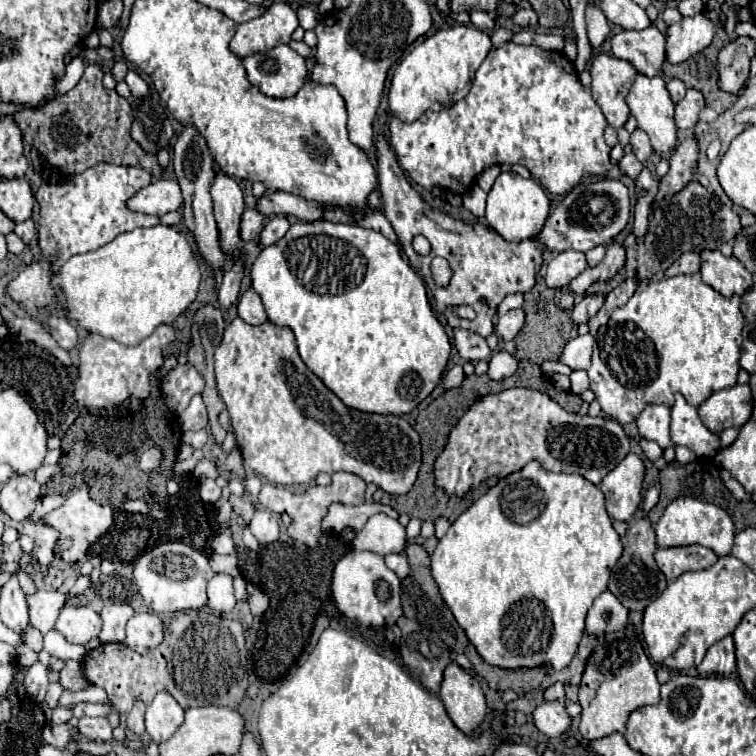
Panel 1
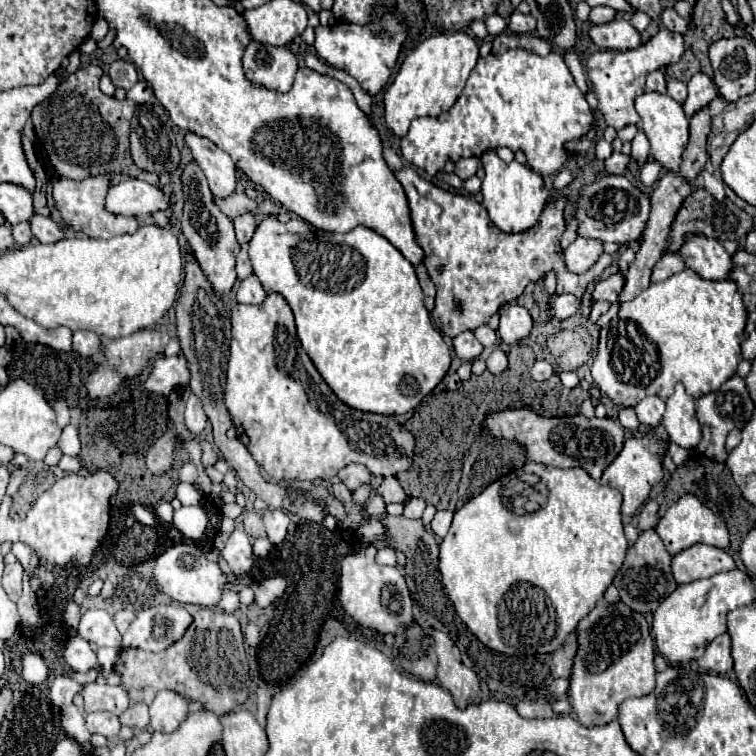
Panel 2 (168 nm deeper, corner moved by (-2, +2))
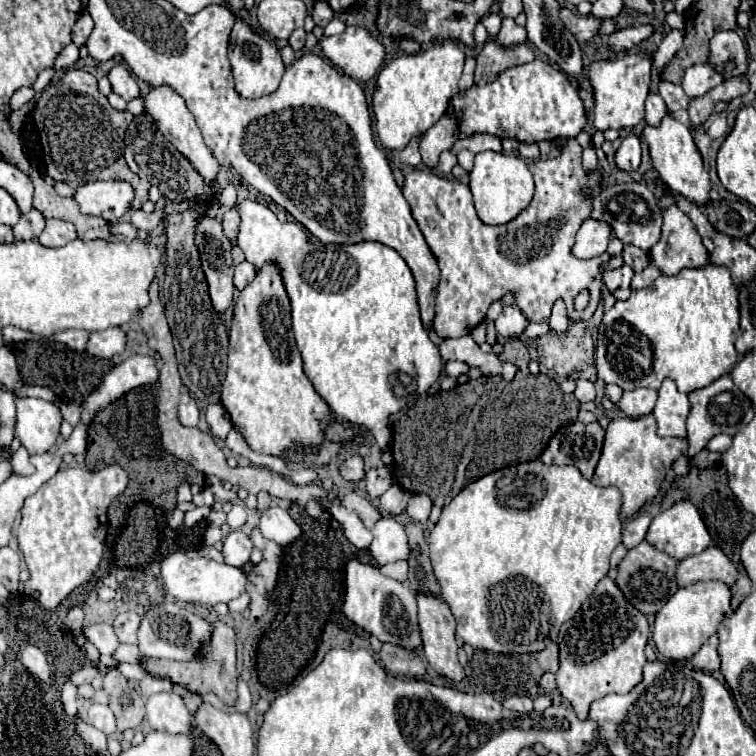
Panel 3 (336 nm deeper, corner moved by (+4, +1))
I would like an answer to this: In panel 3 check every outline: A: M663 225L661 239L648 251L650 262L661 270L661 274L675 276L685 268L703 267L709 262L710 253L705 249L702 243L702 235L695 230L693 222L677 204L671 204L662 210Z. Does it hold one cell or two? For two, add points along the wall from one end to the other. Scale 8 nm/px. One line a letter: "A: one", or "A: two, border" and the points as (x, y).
A: one

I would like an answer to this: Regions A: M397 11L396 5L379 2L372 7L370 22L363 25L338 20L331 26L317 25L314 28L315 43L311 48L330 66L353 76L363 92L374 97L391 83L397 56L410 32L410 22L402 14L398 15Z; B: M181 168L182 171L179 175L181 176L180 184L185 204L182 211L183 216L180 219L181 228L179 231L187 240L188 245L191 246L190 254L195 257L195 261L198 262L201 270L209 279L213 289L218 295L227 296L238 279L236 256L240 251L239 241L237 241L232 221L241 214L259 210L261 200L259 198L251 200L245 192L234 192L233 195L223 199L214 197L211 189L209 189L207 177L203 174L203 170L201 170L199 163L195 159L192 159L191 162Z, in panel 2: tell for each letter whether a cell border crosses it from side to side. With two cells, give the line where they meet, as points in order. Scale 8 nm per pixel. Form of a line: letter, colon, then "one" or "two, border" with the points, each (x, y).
A: one
B: two, border (214, 197), (216, 205), (232, 220)

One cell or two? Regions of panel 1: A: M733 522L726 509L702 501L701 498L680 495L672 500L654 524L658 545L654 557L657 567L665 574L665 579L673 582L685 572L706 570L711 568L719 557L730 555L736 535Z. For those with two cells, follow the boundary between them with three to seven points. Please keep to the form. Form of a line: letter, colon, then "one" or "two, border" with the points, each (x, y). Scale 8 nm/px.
A: two, border (657, 547), (674, 547), (699, 543), (712, 549), (720, 556)

